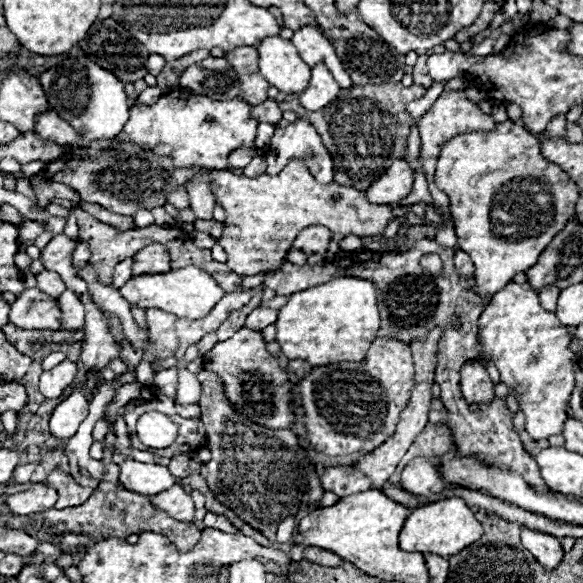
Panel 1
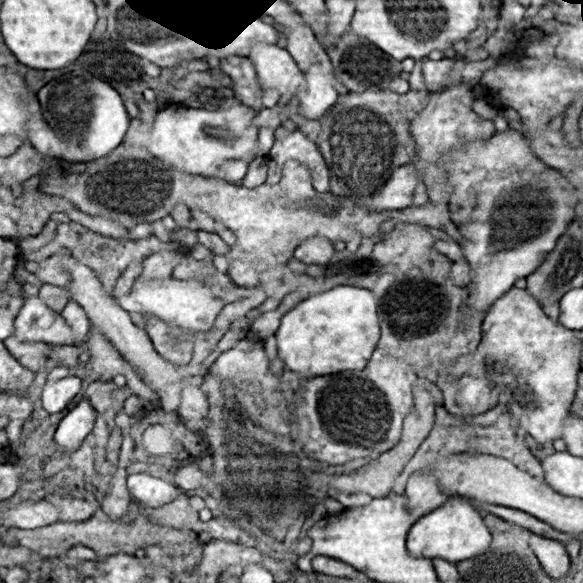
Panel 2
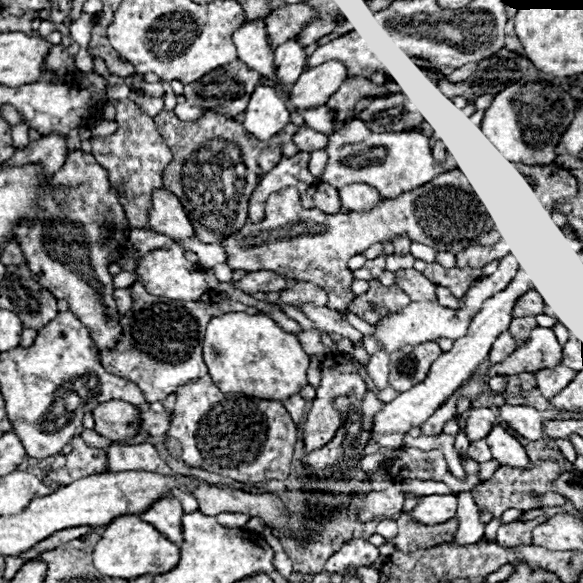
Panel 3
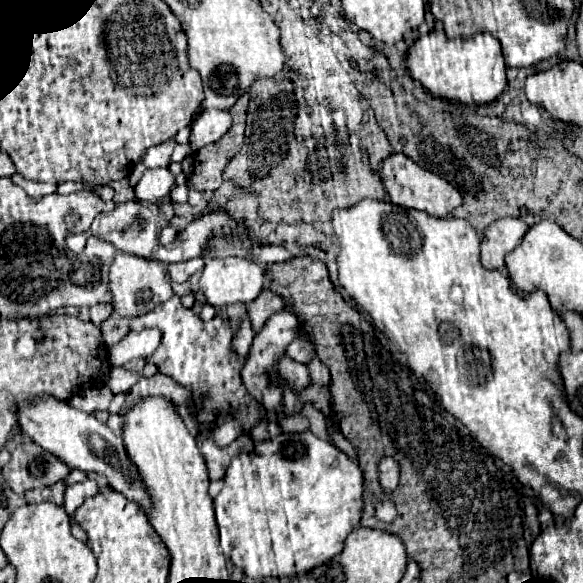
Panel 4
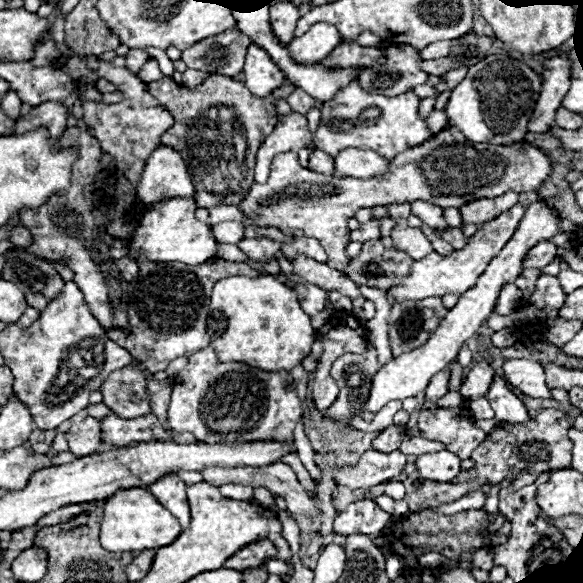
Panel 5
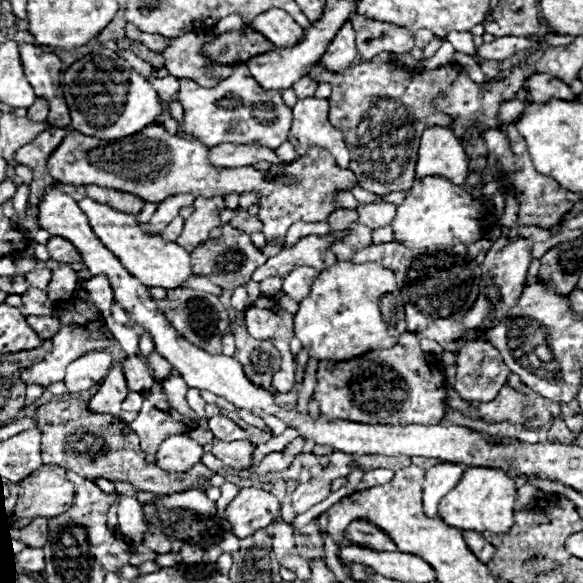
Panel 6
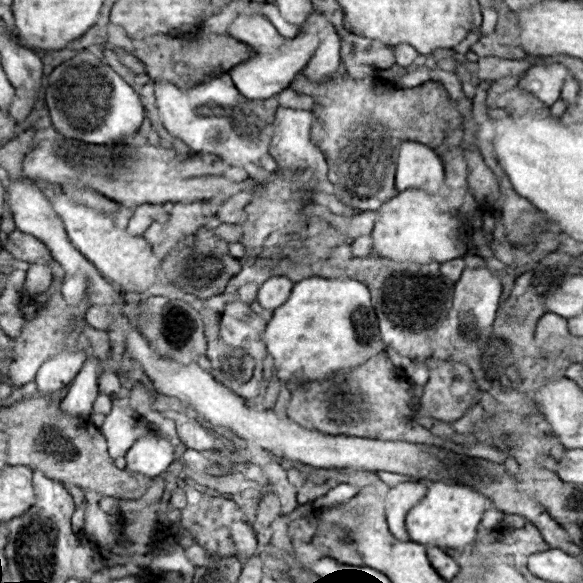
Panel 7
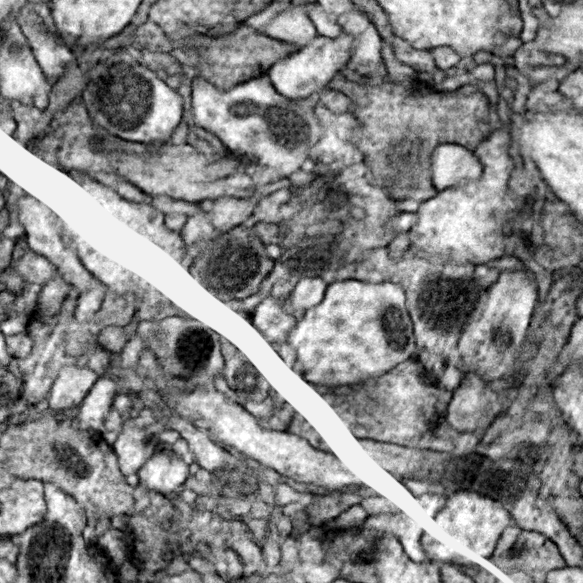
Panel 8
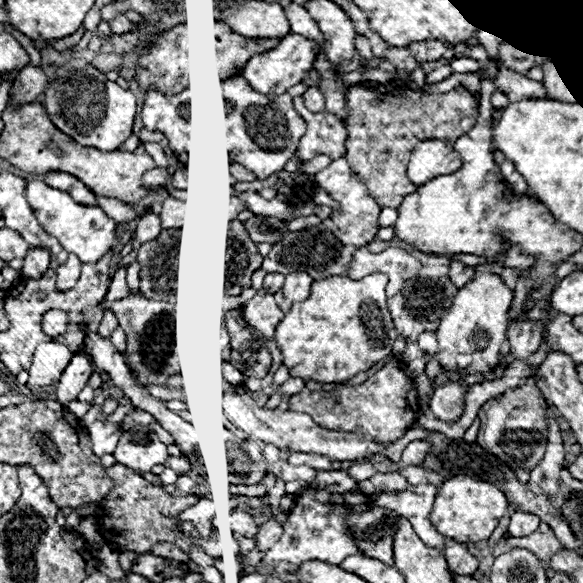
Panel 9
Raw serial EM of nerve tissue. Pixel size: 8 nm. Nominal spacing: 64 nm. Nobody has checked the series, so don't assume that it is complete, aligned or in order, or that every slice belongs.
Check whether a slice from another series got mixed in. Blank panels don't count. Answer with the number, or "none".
4

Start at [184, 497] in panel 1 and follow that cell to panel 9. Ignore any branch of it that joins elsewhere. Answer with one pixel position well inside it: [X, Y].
[41, 434]

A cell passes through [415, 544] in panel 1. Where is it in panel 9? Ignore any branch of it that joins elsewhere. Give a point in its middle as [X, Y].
[466, 509]

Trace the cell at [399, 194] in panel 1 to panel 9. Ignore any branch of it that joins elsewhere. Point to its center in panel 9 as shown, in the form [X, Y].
[431, 158]

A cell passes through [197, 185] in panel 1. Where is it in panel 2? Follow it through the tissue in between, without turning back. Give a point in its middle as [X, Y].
[205, 222]

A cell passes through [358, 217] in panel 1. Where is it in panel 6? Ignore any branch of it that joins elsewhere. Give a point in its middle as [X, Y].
[151, 164]

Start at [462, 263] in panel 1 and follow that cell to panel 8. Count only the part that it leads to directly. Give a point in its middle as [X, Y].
[486, 274]

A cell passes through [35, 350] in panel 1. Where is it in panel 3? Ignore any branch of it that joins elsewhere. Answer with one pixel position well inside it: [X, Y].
[551, 380]

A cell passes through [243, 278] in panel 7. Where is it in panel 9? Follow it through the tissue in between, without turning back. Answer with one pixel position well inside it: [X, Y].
[323, 250]

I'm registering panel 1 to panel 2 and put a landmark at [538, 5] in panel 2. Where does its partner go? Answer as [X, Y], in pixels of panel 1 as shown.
[542, 0]

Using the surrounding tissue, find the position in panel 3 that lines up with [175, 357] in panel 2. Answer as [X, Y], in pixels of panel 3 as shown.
[407, 383]

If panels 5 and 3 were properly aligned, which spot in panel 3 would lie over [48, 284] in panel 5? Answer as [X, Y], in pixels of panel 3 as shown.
[46, 312]

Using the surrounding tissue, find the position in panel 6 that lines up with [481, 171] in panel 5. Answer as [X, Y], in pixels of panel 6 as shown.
[122, 166]

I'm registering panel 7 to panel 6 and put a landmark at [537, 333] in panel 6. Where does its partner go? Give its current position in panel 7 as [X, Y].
[509, 354]

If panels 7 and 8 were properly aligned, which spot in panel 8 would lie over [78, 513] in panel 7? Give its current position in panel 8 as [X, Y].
[90, 528]

